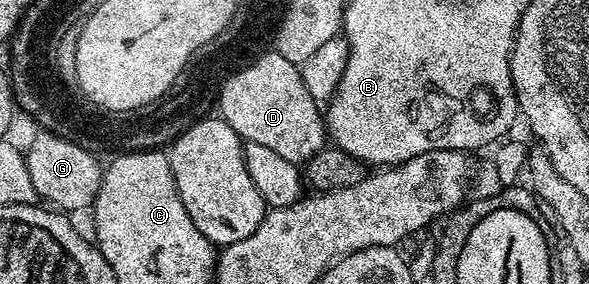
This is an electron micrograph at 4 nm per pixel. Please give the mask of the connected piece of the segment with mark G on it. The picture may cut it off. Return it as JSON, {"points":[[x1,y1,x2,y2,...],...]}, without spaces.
{"points":[[39,131,25,152,29,179,33,179,36,198,52,201,54,208,87,209,95,203,95,196,103,182,104,166,94,152,83,149,75,142,58,137,55,133]]}

